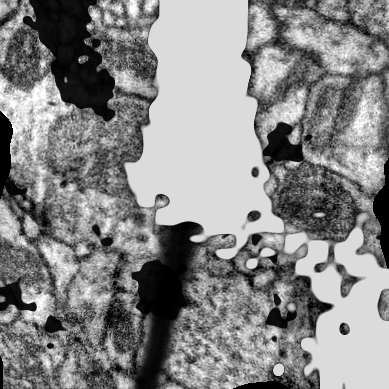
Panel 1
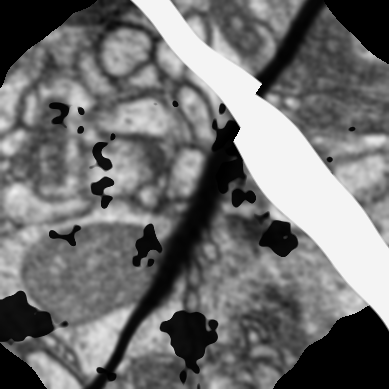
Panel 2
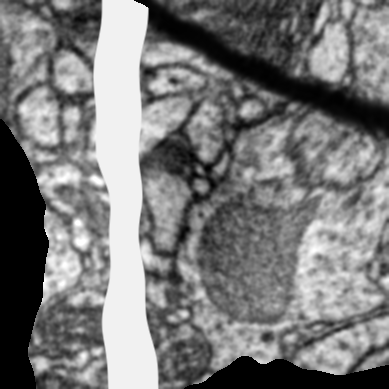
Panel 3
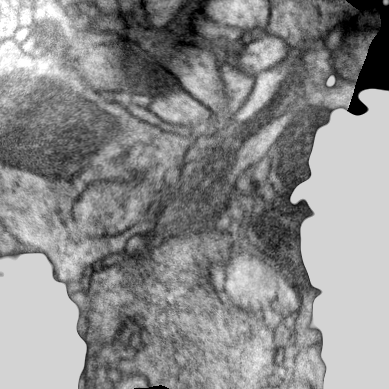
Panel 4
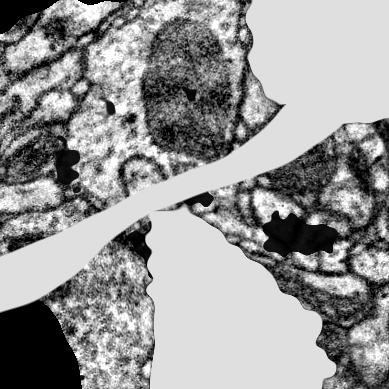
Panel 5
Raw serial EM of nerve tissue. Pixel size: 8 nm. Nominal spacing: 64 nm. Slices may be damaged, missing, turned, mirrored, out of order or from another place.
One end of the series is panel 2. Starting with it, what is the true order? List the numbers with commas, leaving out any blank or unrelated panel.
2, 3, 4, 5, 1

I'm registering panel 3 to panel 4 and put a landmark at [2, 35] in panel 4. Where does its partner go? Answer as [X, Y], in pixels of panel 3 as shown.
[192, 330]

